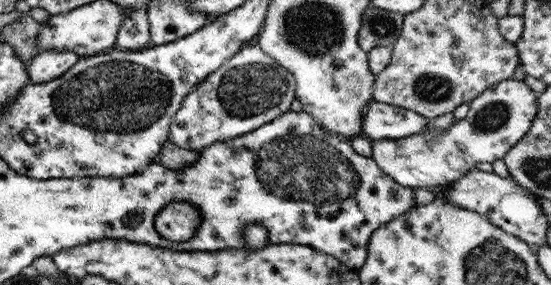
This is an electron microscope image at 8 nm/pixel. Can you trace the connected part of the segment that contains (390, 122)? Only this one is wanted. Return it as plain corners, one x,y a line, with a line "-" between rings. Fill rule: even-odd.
375,101
365,105
360,120
362,135
371,141
419,134
427,124
430,120
416,112

